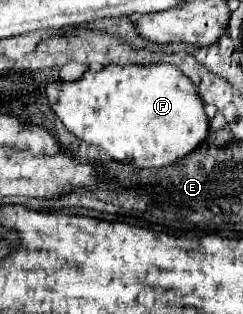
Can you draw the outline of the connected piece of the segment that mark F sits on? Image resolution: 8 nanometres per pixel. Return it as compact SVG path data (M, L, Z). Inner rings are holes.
M103 66L101 70L85 70L79 80L51 82L47 84L47 100L57 118L77 138L101 146L111 158L119 162L131 162L137 168L163 168L205 142L209 132L209 120L203 110L203 102L187 76L175 66Z

